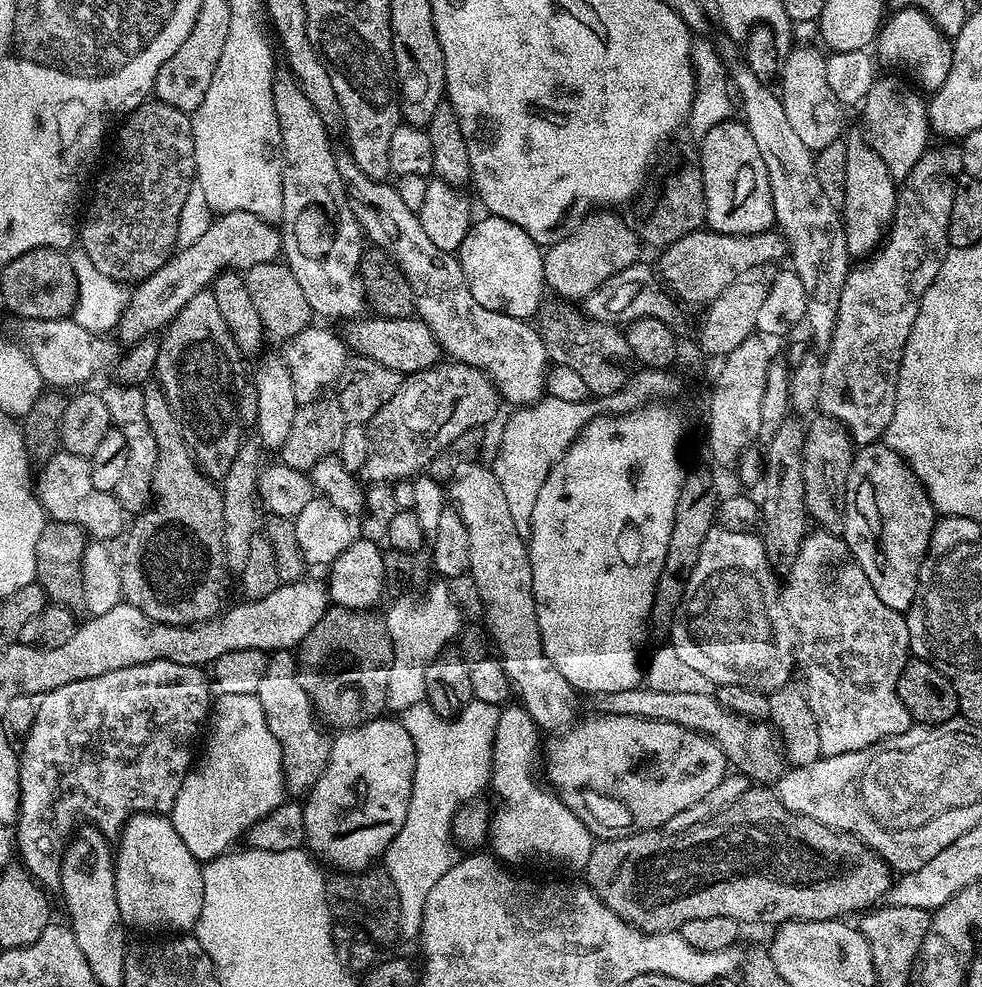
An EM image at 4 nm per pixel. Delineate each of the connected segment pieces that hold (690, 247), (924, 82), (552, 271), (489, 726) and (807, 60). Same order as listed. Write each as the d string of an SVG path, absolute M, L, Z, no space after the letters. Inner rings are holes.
M701 230L679 237L668 245L664 252L665 256L660 260L660 268L668 272L666 288L669 293L675 297L680 296L688 304L707 306L745 270L775 265L775 260L780 260L783 256L785 259L789 252L790 249L783 235L776 230L749 236L731 236L711 230Z
M905 6L901 12L893 16L891 13L885 19L874 41L874 52L881 65L889 64L897 68L892 70L905 77L913 76L928 94L938 91L942 82L946 82L946 74L950 74L952 46L949 37L936 27L936 23L925 12L919 12L911 6Z
M596 210L588 216L576 232L561 238L557 244L552 244L544 252L544 283L549 289L557 292L555 294L564 302L582 302L606 278L626 270L631 264L637 263L636 256L642 249L641 241L637 233L633 231L620 216L615 216L612 210ZM593 215L593 216L592 216ZM629 228L629 229L628 229Z
M473 699L462 709L459 716L451 720L443 720L427 702L405 708L402 713L402 722L416 747L416 769L412 779L412 793L408 803L406 822L402 822L402 830L398 830L394 842L390 842L390 846L384 851L382 857L383 867L388 877L395 882L400 895L401 937L419 937L422 914L426 906L426 894L434 890L434 882L438 882L438 878L442 878L442 874L446 874L446 870L450 870L453 866L452 821L456 817L456 812L465 802L475 801L479 797L476 795L483 788L489 787L492 779L492 747L494 746L494 734L498 730L500 713L501 709L497 705Z
M793 47L783 57L782 67L778 72L778 95L786 110L786 119L798 134L802 146L806 146L814 154L830 146L830 142L841 139L840 131L844 128L844 120L840 117L842 106L838 98L834 98L834 90L830 90L830 85L826 82L825 53L817 48Z

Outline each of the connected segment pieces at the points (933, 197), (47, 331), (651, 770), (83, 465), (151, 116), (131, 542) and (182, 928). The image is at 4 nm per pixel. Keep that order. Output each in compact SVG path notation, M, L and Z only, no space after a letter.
M942 142L942 145L933 145L924 151L923 156L911 168L911 172L901 181L897 189L895 214L892 216L892 223L883 238L882 243L871 255L861 259L857 266L849 267L848 277L844 280L842 292L838 298L838 310L836 311L836 321L834 322L834 334L832 341L828 344L822 356L822 382L820 383L819 411L825 416L832 416L839 421L841 427L848 432L853 445L863 446L865 444L877 443L883 437L886 426L890 426L890 418L894 418L894 398L896 397L896 387L898 386L898 370L902 362L902 354L906 350L906 342L910 338L910 330L914 330L914 318L918 318L918 306L922 302L922 294L930 290L930 282L938 275L938 270L944 261L944 255L949 252L948 242L950 209L953 205L956 184L964 172L964 149L956 142Z
M75 319L20 320L17 325L15 335L26 345L26 351L34 366L38 366L38 374L42 374L45 385L53 389L69 390L87 385L84 383L99 370L104 360L104 344L100 341L103 339L90 330L82 330Z
M597 715L596 720L584 720L573 723L552 745L546 748L546 780L547 783L558 793L562 801L570 811L583 822L586 830L591 832L593 837L600 840L617 840L623 836L633 836L636 832L647 832L649 830L663 829L674 818L674 814L682 814L682 810L690 810L702 798L706 798L720 783L724 781L730 765L724 757L724 752L716 745L716 741L710 736L703 736L700 732L686 730L682 726L674 726L674 722L658 722L657 720L643 720L642 718L630 718L629 716L606 716Z
M58 450L49 460L43 461L39 468L40 473L34 476L34 491L52 520L78 524L89 537L100 542L112 542L108 540L114 539L120 531L120 535L125 531L126 513L113 493L103 492L94 486L89 457Z
M152 98L128 113L119 128L89 206L87 203L81 228L79 225L78 244L106 278L139 282L167 264L177 247L183 203L195 185L193 126L189 113Z
M148 386L144 388L144 413L146 414L146 422L150 426L150 430L154 434L154 442L156 443L156 465L154 466L154 474L152 475L152 495L155 497L151 501L150 507L143 514L137 515L136 520L131 521L130 527L127 529L126 537L128 541L124 544L124 560L119 561L120 581L122 582L122 597L127 603L133 604L138 610L142 610L142 614L146 614L152 620L157 620L163 624L195 624L201 620L213 619L221 611L220 603L224 600L224 572L226 573L226 561L224 558L224 497L221 489L216 488L211 479L201 471L195 457L192 455L192 449L184 440L184 429L181 427L180 420L172 411L170 402L163 394L160 386Z
M140 812L131 816L120 829L119 840L120 845L117 843L114 848L116 893L125 925L129 929L141 928L144 932L164 932L160 934L184 934L195 929L204 901L204 869L201 861L186 850L186 842L178 838L178 830L174 830L171 819L164 814Z

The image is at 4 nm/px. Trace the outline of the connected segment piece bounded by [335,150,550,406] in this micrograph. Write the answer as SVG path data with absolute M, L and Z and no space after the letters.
M347 150L337 151L335 155L338 174L342 174L342 182L348 191L352 213L356 221L360 223L365 239L375 249L387 253L406 274L415 298L415 313L419 319L430 326L436 341L441 346L441 351L457 363L472 365L487 372L499 389L501 397L507 403L508 401L512 403L512 406L534 404L543 399L550 361L537 327L529 321L511 318L509 315L500 314L498 311L488 310L486 306L479 305L474 299L474 294L470 292L459 257L455 253L441 250L434 245L434 242L427 237L426 230L422 230L419 215L404 205L395 186L362 174L362 170L358 170L354 158Z

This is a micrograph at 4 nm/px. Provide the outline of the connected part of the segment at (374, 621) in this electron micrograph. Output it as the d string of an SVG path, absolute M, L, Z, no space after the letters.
M329 607L299 646L300 681L310 698L312 711L329 729L357 728L368 720L383 717L388 708L392 639L387 619L378 613Z

